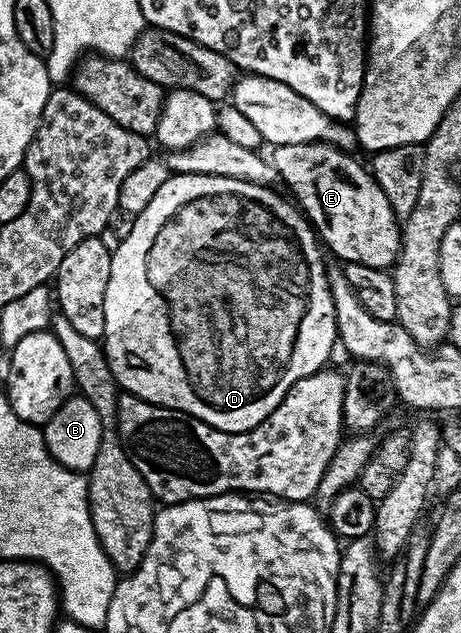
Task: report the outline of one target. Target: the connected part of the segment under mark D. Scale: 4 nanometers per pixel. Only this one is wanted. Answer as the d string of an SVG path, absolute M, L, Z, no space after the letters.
M172 173L169 174L166 185L154 193L150 205L146 205L146 209L142 209L142 213L131 220L132 228L122 235L112 252L110 285L106 285L104 306L106 329L102 340L110 369L127 394L156 403L159 407L169 407L193 415L195 419L201 419L219 431L242 433L266 421L266 417L274 413L274 409L298 380L313 375L327 364L324 362L331 357L332 346L337 346L338 336L336 310L328 284L326 262L324 263L325 252L312 224L299 206L291 198L283 199L278 192L272 190L276 189L234 177Z

